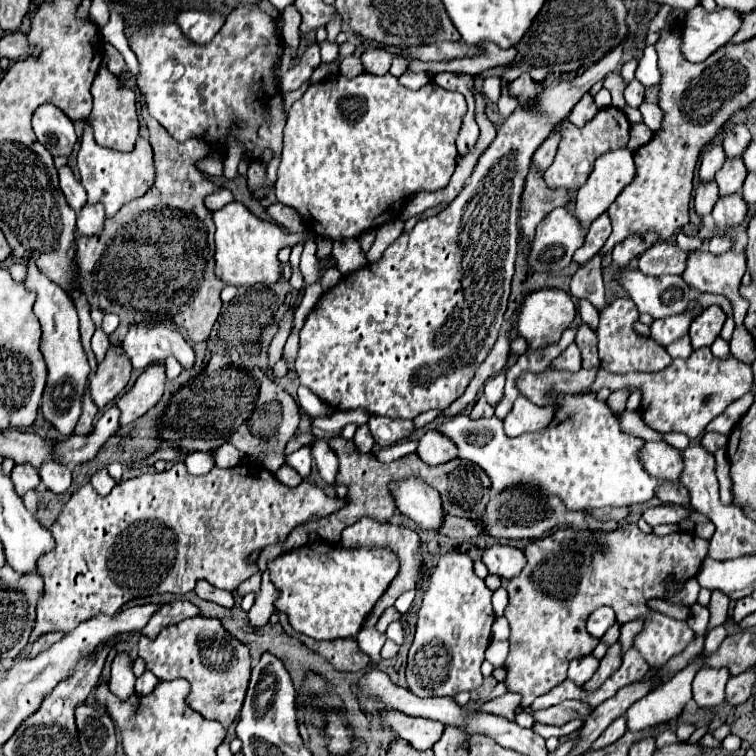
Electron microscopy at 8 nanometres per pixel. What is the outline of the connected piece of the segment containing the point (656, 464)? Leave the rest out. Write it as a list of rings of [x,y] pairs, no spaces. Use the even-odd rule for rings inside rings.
[[[650,441],[644,445],[644,449],[640,449],[640,463],[658,481],[676,483],[682,471],[680,451],[662,441]]]

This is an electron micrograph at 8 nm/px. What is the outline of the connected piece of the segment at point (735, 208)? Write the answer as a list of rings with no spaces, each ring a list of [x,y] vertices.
[[[738,193],[734,197],[720,197],[712,209],[712,217],[720,229],[734,227],[746,217],[746,203]]]

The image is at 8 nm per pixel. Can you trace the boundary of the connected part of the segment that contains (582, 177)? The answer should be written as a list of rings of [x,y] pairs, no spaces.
[[[610,107],[610,109],[604,109],[604,111],[598,111],[598,115],[590,123],[586,123],[582,129],[572,125],[568,119],[564,119],[556,129],[560,129],[562,141],[560,141],[554,163],[544,171],[544,181],[552,189],[566,187],[566,189],[572,189],[572,193],[574,193],[586,183],[586,179],[592,171],[592,165],[600,155],[604,155],[606,151],[612,151],[612,149],[626,147],[630,123],[628,123],[628,119],[622,111]]]

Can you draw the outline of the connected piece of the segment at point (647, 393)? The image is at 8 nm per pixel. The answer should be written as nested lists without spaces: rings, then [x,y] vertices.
[[[702,347],[698,351],[692,351],[688,359],[674,359],[670,367],[666,367],[660,373],[626,373],[616,375],[606,369],[598,369],[596,381],[590,385],[590,389],[582,389],[580,393],[598,391],[602,387],[608,387],[610,391],[628,389],[628,393],[640,391],[640,417],[650,429],[656,431],[678,431],[688,435],[690,439],[696,439],[702,435],[704,427],[718,417],[730,403],[740,399],[742,395],[750,393],[752,389],[752,369],[750,365],[738,361],[736,357],[728,355],[726,359],[716,359],[708,347]]]

